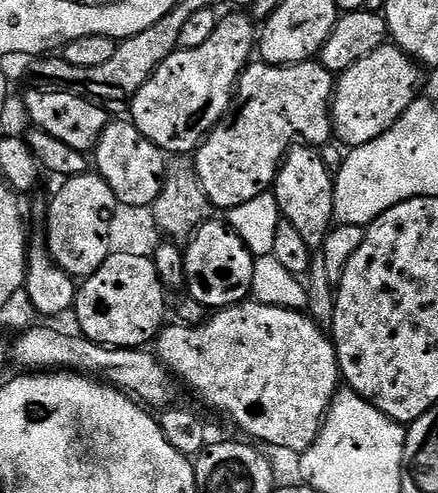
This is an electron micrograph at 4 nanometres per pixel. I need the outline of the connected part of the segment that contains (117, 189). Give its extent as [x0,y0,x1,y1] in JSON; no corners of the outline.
[95,120,167,207]

